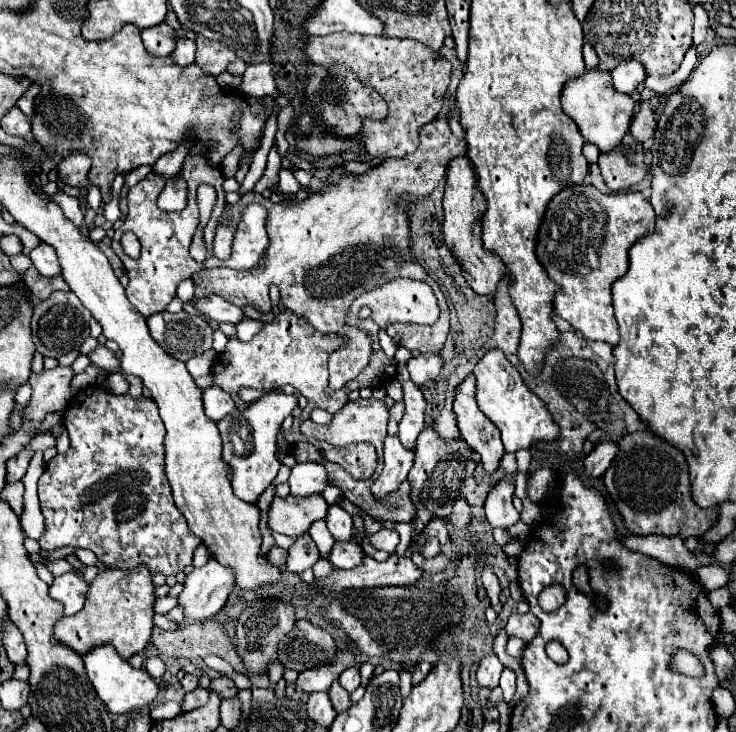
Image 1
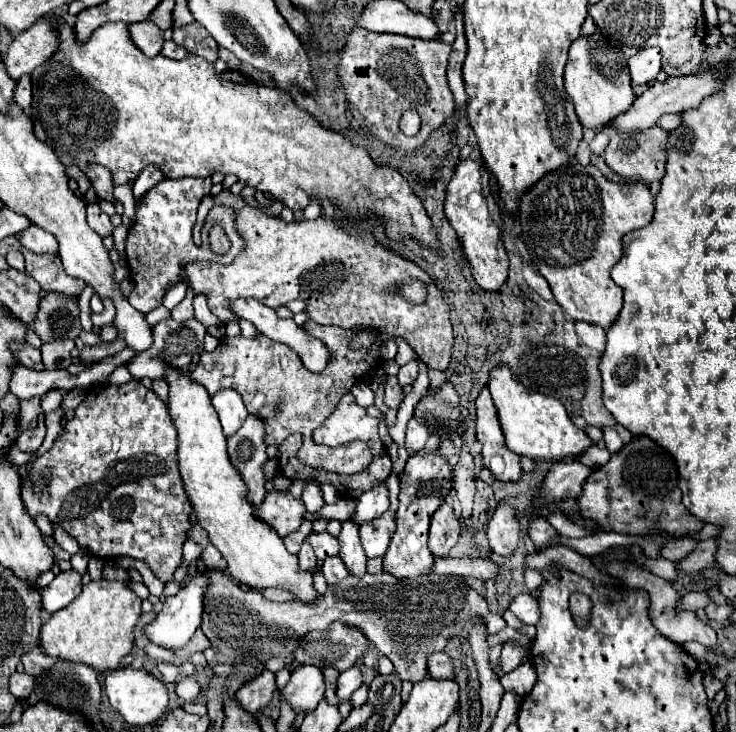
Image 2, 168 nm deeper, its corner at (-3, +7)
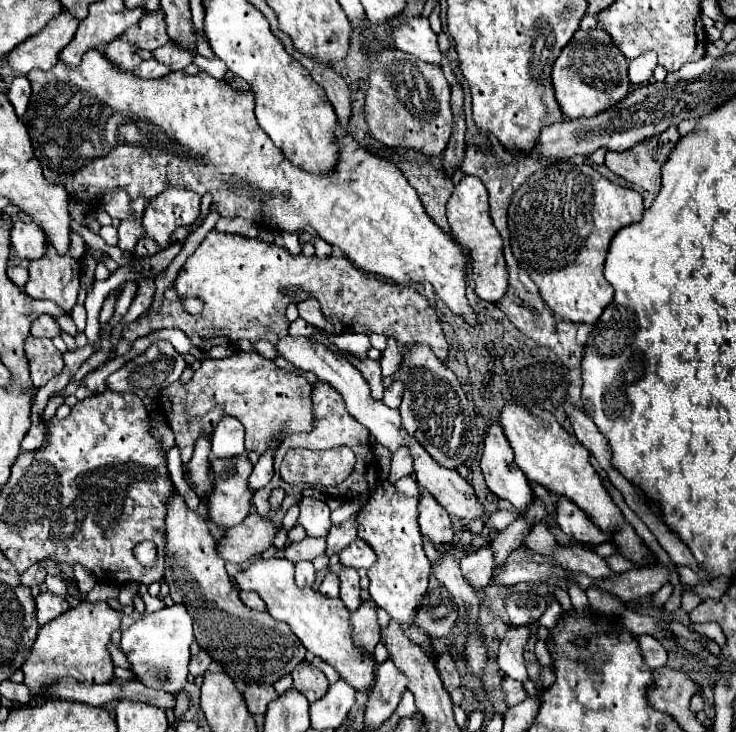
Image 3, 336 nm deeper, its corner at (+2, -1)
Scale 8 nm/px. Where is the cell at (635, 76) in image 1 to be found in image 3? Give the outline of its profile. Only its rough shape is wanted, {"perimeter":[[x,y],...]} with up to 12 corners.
{"perimeter":[[645,52],[629,62],[629,80],[643,86],[653,78],[657,54]]}

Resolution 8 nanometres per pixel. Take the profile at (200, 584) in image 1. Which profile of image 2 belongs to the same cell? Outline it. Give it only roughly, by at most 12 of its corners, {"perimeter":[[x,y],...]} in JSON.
{"perimeter":[[206,570],[164,600],[146,636],[176,650],[202,622]]}

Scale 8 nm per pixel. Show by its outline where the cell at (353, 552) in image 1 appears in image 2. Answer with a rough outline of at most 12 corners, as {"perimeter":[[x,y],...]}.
{"perimeter":[[328,532],[306,538],[318,560],[340,554],[338,538]]}

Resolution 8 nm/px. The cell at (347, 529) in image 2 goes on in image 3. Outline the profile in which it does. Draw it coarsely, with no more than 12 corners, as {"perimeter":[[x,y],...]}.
{"perimeter":[[341,568],[341,600],[351,612],[361,606],[359,574]]}

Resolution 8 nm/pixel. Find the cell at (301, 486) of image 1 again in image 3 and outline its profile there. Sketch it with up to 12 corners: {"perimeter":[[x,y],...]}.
{"perimeter":[[301,500],[299,524],[309,538],[325,538],[331,528],[329,506]]}

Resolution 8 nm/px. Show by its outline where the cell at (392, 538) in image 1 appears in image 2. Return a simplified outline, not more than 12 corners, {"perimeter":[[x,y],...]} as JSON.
{"perimeter":[[396,506],[360,526],[368,558],[384,556],[396,532]]}

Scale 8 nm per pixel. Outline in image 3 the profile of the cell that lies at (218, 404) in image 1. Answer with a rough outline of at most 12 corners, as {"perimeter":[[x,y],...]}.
{"perimeter":[[219,420],[211,436],[215,458],[245,454],[243,424]]}

